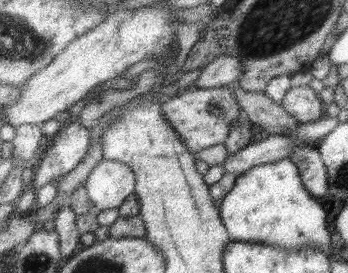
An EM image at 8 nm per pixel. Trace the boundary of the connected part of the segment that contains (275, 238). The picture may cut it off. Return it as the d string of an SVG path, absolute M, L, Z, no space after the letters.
M288 158L254 165L238 174L218 211L222 225L233 241L266 243L280 249L318 247L330 257L326 209L304 188L297 167Z

